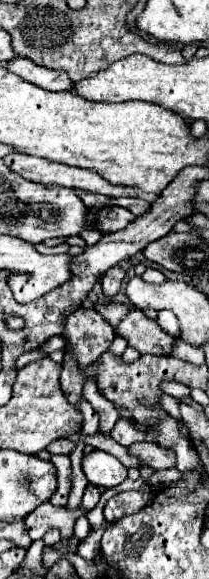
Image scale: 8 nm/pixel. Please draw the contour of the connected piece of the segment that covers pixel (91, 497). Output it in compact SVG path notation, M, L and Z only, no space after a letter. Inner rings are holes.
M89 483L89 485L87 485L87 489L85 489L85 495L83 495L81 507L83 507L85 511L91 511L91 509L99 503L99 497L101 497L101 491Z

